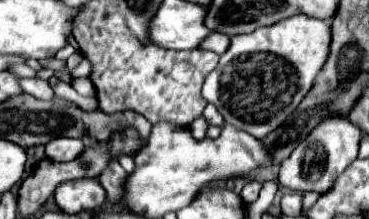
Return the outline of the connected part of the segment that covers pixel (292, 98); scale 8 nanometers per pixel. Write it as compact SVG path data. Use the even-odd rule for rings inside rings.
M292 16L252 34L230 38L230 48L220 56L218 66L206 76L202 96L212 102L224 120L234 128L266 138L280 128L312 90L318 72L330 54L330 24L308 16Z

